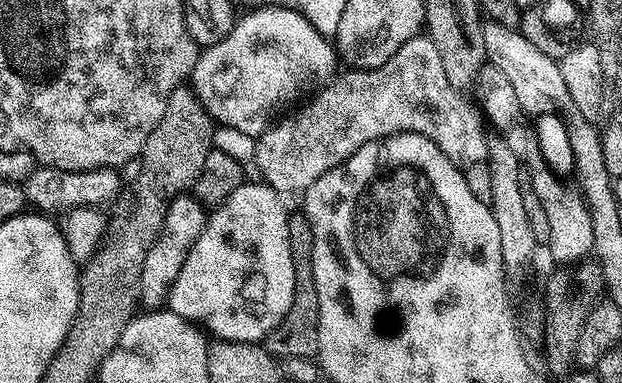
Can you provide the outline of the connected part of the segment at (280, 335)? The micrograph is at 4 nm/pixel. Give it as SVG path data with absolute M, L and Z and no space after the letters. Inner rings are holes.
M294 210L287 221L287 245L291 245L293 268L295 269L295 293L291 297L291 309L283 321L270 335L266 335L263 346L270 355L281 361L291 359L313 359L319 349L319 293L315 289L313 272L313 246L315 237L311 233L311 221L307 221L304 210Z

